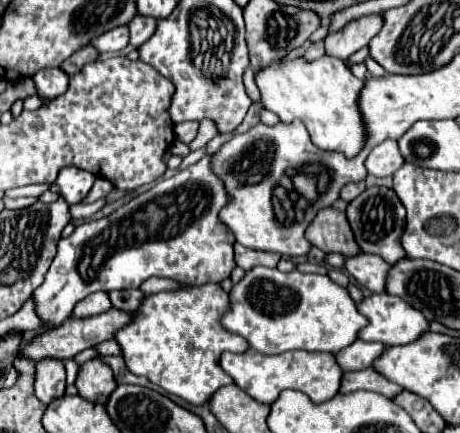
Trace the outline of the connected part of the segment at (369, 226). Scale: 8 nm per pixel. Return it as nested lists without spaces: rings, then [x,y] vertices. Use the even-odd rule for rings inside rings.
[[[374,186],[374,188],[366,188],[358,198],[354,198],[348,208],[346,208],[346,216],[354,234],[356,244],[360,246],[362,252],[368,254],[376,254],[380,258],[384,258],[388,264],[396,264],[398,260],[406,258],[406,252],[400,244],[400,236],[404,230],[404,220],[406,220],[406,210],[402,206],[402,202],[398,200],[396,192],[384,186]]]

